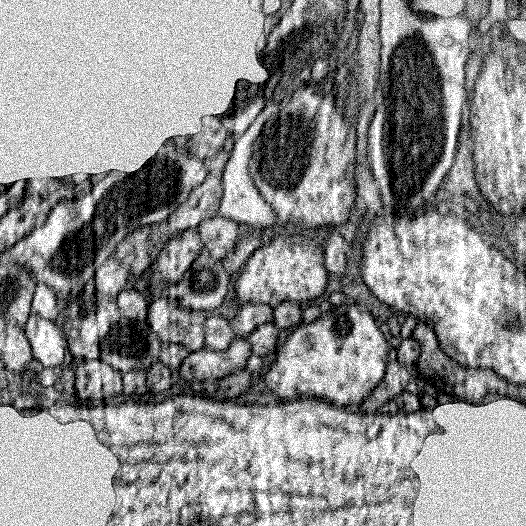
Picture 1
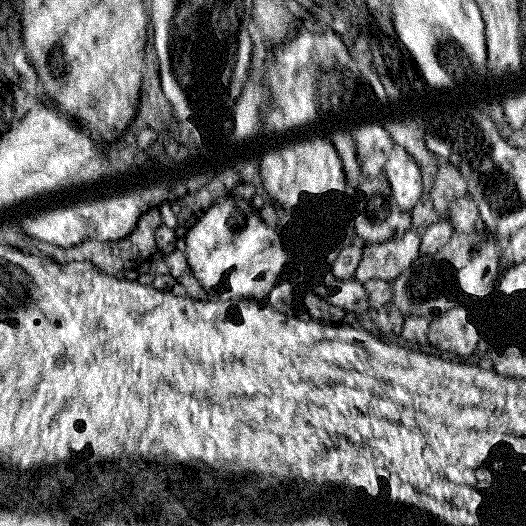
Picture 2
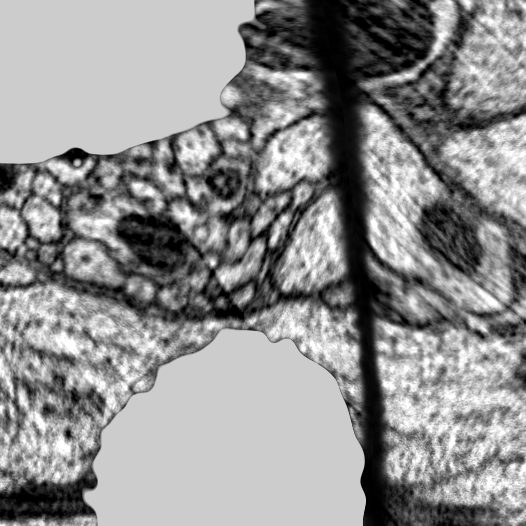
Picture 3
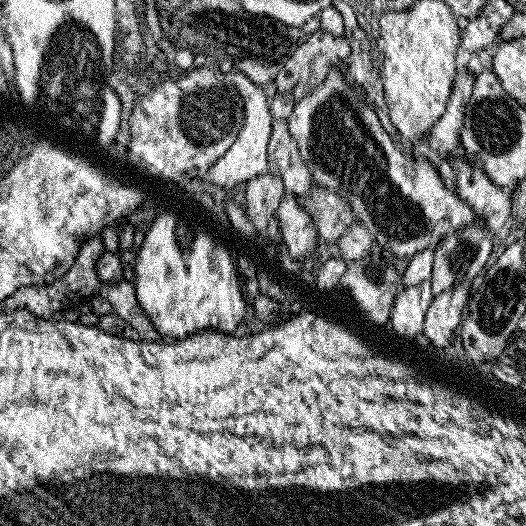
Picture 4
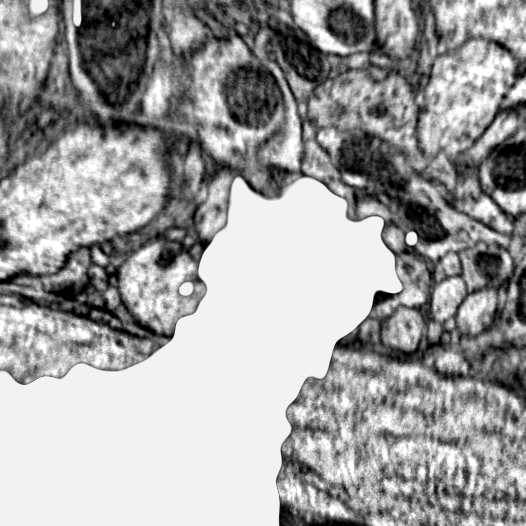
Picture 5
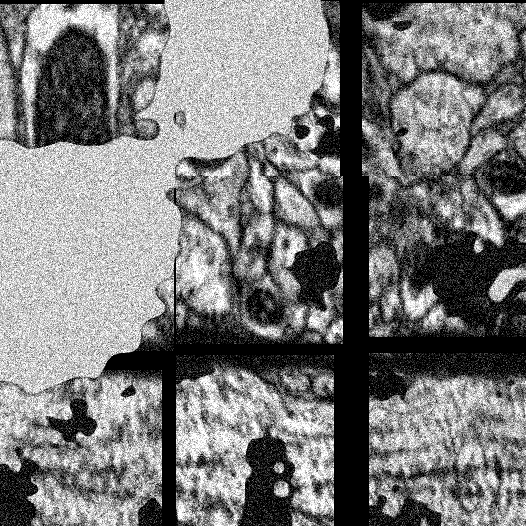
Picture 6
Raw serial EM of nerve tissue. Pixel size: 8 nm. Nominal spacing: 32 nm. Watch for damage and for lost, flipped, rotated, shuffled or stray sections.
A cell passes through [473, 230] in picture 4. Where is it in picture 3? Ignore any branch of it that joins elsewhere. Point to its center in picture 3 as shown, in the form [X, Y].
[7, 182]

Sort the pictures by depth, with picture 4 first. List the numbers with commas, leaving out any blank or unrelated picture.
4, 1, 2, 5, 3, 6

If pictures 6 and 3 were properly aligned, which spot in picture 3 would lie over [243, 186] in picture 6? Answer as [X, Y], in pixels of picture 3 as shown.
[245, 94]

